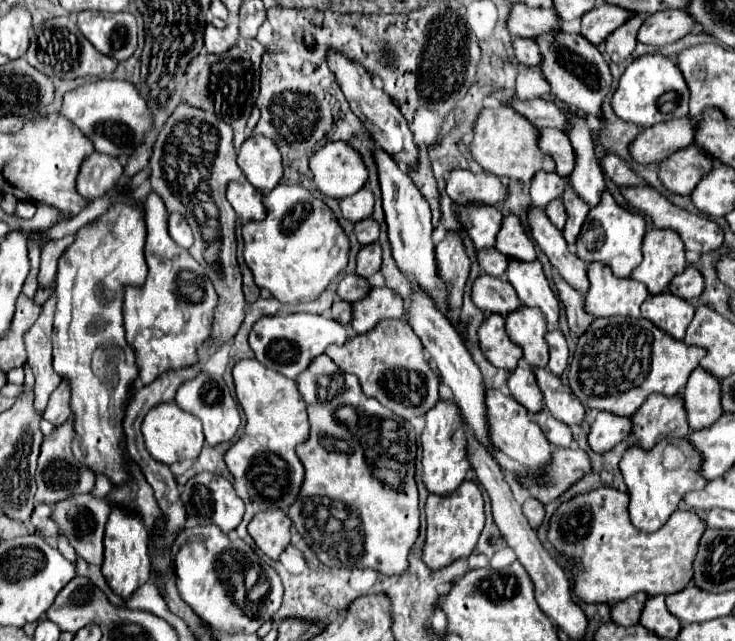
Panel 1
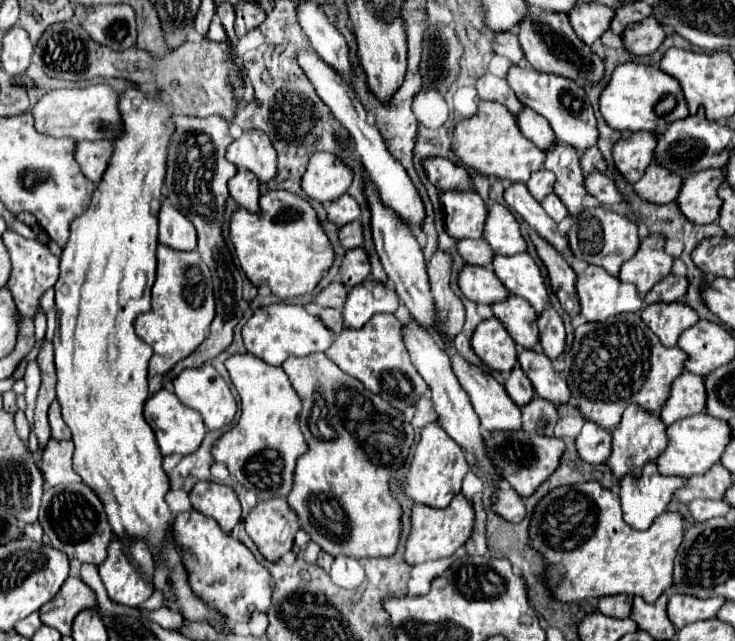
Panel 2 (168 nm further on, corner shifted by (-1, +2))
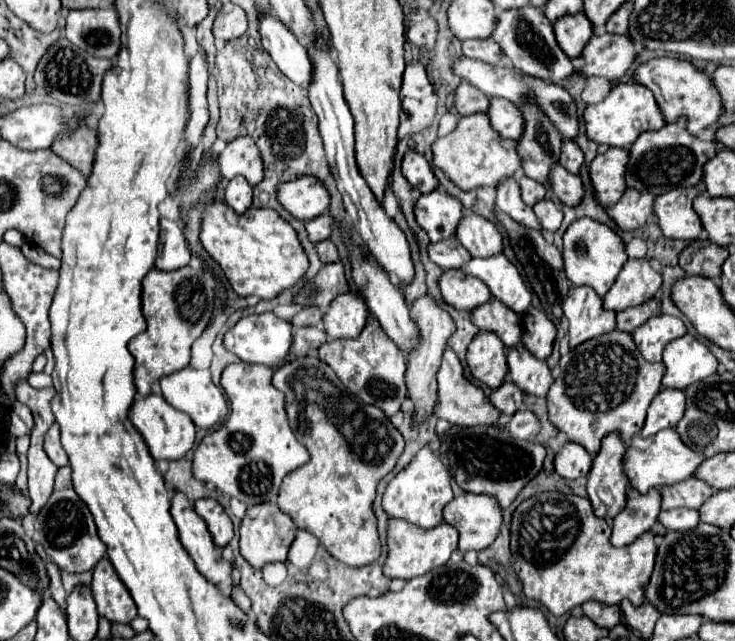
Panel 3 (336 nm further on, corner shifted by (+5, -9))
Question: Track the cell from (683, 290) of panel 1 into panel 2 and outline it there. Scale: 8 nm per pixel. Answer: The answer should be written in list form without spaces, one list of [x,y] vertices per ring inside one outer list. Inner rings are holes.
[[[666,276],[666,280],[658,282],[646,296],[644,296],[644,306],[656,304],[656,302],[678,302],[684,298],[688,288],[688,280],[684,276]]]

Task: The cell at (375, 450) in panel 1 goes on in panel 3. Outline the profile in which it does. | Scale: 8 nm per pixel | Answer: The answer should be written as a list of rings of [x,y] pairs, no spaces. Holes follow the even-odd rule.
[[[296,357],[288,361],[280,371],[274,373],[274,387],[286,395],[286,411],[290,427],[296,439],[308,449],[310,461],[288,477],[280,487],[278,507],[292,517],[298,529],[304,529],[320,541],[320,545],[338,561],[350,567],[362,567],[380,557],[382,545],[378,535],[378,521],[372,509],[378,481],[394,469],[398,455],[404,451],[404,439],[400,431],[390,423],[382,409],[374,405],[364,405],[340,379],[336,373],[318,357]]]

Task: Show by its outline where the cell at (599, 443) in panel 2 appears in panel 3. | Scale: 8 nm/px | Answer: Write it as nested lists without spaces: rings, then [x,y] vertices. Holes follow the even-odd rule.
[[[566,443],[554,459],[556,473],[564,479],[578,479],[588,475],[592,469],[592,455],[580,443]]]

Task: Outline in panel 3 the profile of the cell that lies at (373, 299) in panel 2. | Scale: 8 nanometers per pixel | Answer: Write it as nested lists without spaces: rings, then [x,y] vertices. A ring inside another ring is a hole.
[[[360,293],[340,295],[330,303],[324,315],[324,331],[328,331],[328,339],[356,337],[364,329],[368,315],[370,309]]]

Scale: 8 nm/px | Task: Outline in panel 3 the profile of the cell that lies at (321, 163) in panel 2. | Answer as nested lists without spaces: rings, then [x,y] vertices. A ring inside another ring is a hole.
[[[302,175],[278,187],[278,201],[294,217],[302,221],[310,221],[328,209],[330,193],[324,187],[322,179],[314,175]]]

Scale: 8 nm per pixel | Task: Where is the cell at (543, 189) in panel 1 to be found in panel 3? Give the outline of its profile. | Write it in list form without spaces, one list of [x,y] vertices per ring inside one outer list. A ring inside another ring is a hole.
[[[522,177],[518,183],[520,183],[520,189],[522,189],[522,199],[530,207],[534,203],[542,201],[546,197],[546,193],[548,193],[548,189],[544,185],[540,185],[540,183],[536,183],[534,179],[528,179],[528,177]]]

